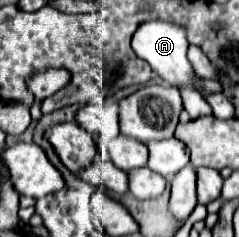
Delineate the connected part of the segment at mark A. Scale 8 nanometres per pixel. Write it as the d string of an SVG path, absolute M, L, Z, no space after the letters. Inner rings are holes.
M149 21L145 25L141 25L137 29L137 33L133 35L133 51L145 59L151 69L155 73L159 73L161 79L169 81L171 85L191 85L193 87L193 69L189 67L189 59L187 59L187 37L185 37L185 29L165 23L165 21Z

